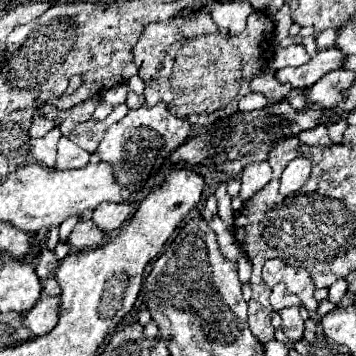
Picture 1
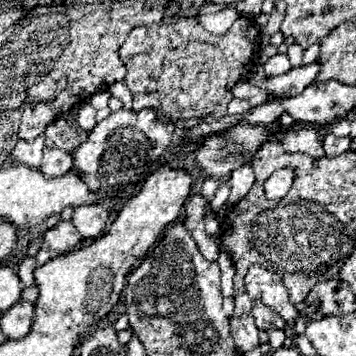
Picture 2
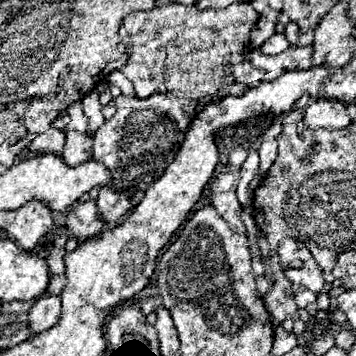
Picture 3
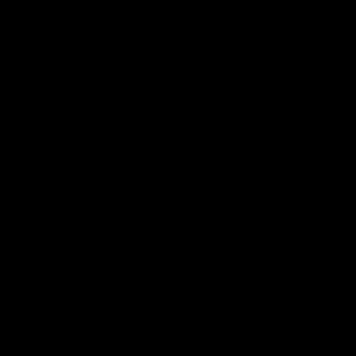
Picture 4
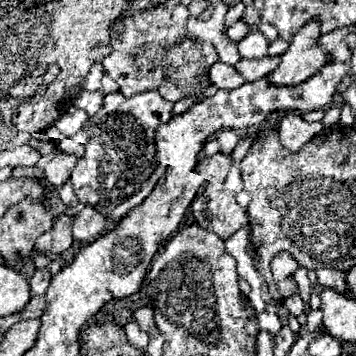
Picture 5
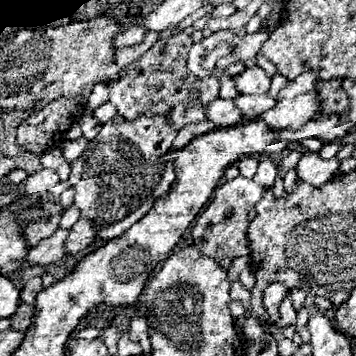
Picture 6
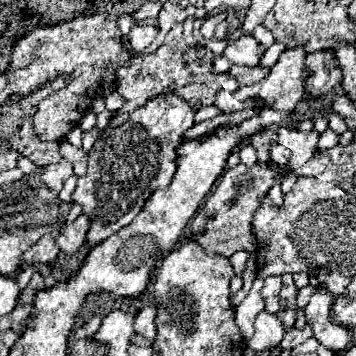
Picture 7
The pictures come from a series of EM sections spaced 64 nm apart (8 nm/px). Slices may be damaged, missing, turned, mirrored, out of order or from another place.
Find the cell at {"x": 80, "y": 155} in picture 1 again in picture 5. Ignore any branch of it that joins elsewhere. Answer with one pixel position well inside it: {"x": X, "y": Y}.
{"x": 57, "y": 172}

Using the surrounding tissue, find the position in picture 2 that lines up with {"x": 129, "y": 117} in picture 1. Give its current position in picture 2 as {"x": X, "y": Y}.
{"x": 117, "y": 121}

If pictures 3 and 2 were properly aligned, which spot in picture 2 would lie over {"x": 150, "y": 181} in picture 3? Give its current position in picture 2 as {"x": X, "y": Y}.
{"x": 121, "y": 200}

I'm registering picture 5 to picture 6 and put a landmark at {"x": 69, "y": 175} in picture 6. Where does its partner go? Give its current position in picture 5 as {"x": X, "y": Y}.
{"x": 84, "y": 158}

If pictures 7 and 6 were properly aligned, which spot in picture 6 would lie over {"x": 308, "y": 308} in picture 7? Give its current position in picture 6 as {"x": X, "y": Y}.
{"x": 303, "y": 320}

